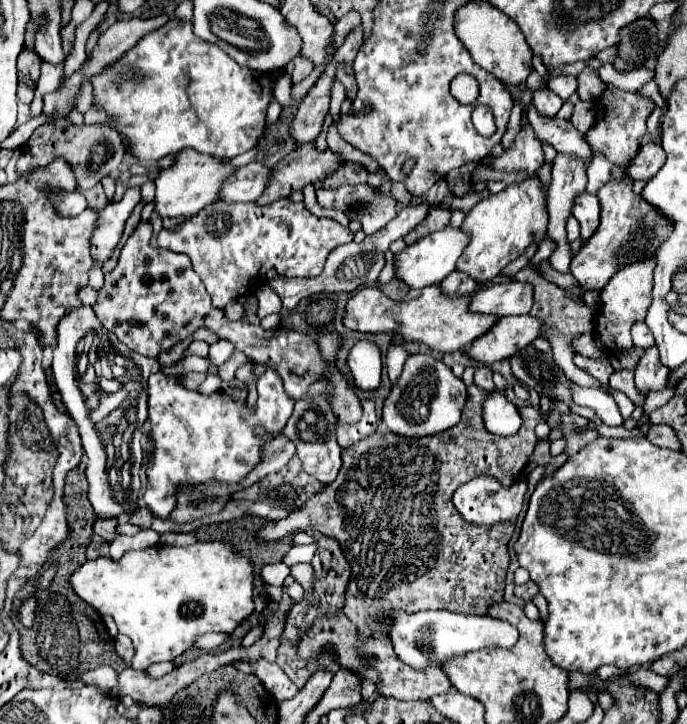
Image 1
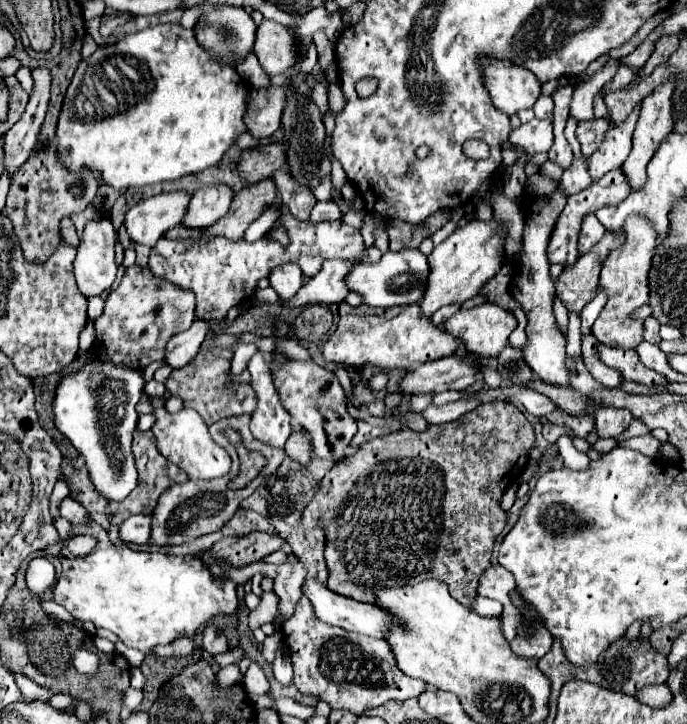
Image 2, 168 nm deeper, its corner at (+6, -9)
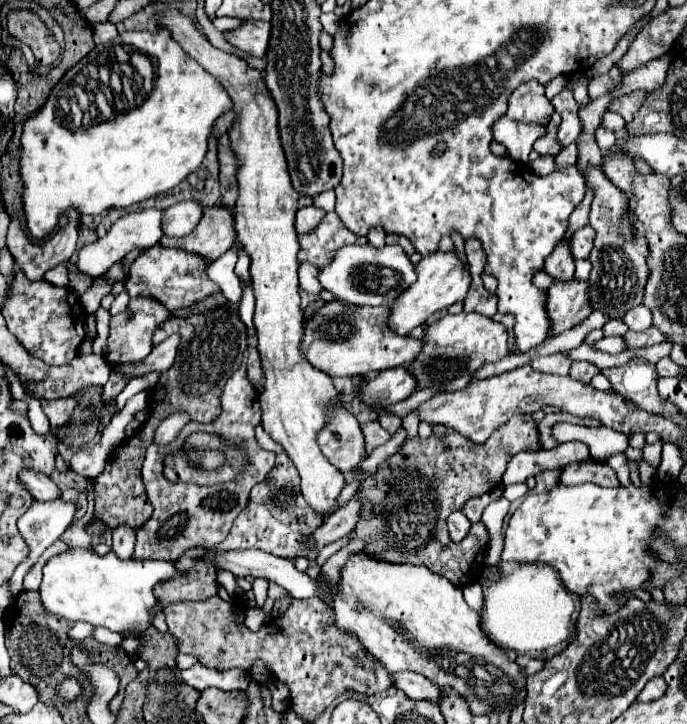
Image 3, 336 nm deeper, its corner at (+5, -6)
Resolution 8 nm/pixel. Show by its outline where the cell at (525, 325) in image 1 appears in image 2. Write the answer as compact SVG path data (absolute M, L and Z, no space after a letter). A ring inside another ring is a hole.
M452 354L434 362L426 362L416 370L406 372L400 382L400 392L414 394L438 394L444 390L464 392L478 374L478 366L468 356Z

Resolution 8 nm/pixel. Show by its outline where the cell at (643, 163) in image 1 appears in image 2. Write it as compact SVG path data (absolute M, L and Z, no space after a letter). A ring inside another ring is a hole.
M612 170L604 178L600 178L600 182L592 182L586 190L570 196L570 202L562 210L562 214L560 214L560 218L556 222L556 228L554 228L554 232L550 236L550 244L548 244L548 260L550 260L550 264L560 264L560 266L574 264L578 260L576 242L578 242L578 236L580 236L580 224L586 218L586 214L594 214L596 210L600 210L604 206L620 204L628 194L630 194L630 188L628 188L628 182L626 182L622 170Z

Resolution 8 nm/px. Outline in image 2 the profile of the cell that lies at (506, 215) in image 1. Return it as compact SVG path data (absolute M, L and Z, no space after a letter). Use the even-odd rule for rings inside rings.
M472 220L466 226L454 230L442 244L438 244L428 256L428 284L420 300L420 312L430 318L438 308L448 304L460 304L480 292L480 288L500 270L504 250L504 230L496 220L482 222Z

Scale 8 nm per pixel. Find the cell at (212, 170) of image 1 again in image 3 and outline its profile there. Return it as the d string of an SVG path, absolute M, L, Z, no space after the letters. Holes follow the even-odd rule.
M141 209L141 211L131 211L123 217L119 217L115 221L115 225L109 229L109 233L105 237L101 237L97 243L85 245L79 251L79 263L77 269L87 273L89 277L99 277L103 275L115 261L123 259L129 251L133 249L149 249L153 245L157 245L163 237L163 229L161 229L161 219L163 219L163 209Z

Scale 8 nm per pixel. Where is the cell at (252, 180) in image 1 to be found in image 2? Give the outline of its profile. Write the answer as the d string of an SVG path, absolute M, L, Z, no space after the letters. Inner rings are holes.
M224 184L206 186L194 192L190 198L190 206L180 224L184 228L212 226L218 218L222 218L222 214L226 214L226 210L230 208L232 196L234 196L232 190Z

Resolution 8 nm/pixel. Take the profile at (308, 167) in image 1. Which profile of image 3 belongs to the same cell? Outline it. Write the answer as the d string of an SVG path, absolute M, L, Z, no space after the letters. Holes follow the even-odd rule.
M225 205L209 207L203 213L203 219L195 227L193 233L187 237L163 237L161 245L165 247L177 247L191 251L203 259L215 261L219 255L223 255L237 239L235 227L233 227L233 211L229 211ZM209 245L209 253L207 253Z

